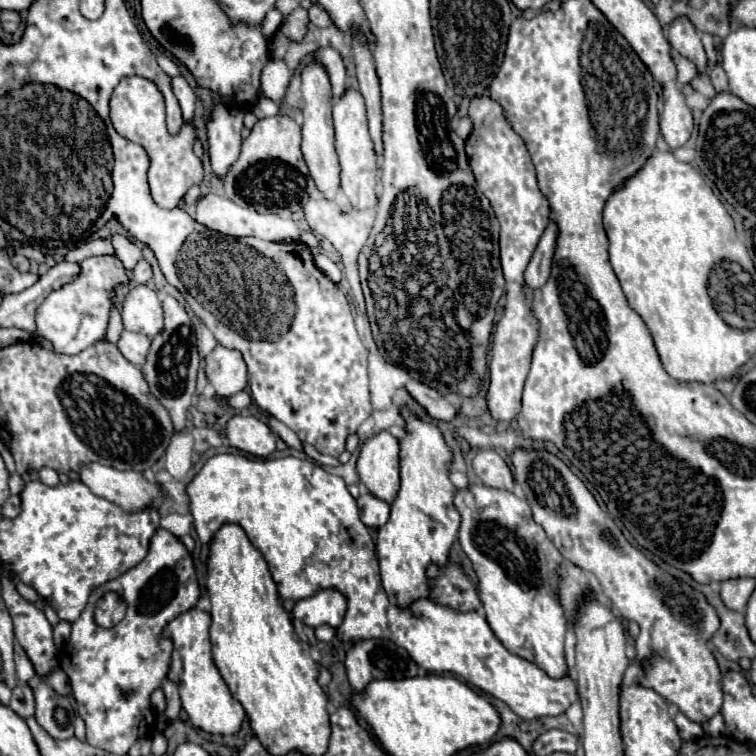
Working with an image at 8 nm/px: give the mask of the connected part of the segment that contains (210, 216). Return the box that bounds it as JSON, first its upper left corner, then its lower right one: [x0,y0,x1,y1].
[195,193,299,241]

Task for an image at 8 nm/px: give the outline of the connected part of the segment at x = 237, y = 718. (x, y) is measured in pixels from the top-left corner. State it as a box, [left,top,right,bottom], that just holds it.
[163,607,245,735]

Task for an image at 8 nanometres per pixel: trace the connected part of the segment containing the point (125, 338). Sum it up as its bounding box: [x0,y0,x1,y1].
[117,331,151,367]

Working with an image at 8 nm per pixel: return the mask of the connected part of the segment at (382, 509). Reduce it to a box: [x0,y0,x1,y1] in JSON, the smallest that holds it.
[357,493,389,527]

